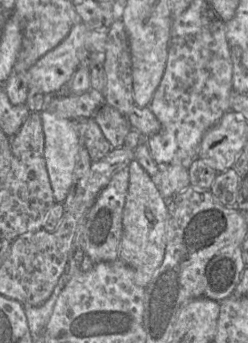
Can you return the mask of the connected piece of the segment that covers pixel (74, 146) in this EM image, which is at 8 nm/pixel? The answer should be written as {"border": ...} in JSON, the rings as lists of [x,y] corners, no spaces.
{"border":[[[43,109],[40,113],[44,132],[44,158],[56,203],[64,203],[73,182],[73,173],[82,140],[72,120]]]}

